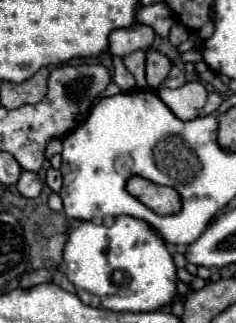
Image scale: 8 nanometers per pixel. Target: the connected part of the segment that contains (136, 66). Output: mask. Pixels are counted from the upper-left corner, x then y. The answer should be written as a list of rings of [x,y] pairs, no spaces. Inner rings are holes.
[[[136,51],[136,53],[130,53],[128,57],[124,57],[124,67],[134,75],[136,89],[148,89],[148,85],[144,83],[144,63],[146,63],[144,51]]]

